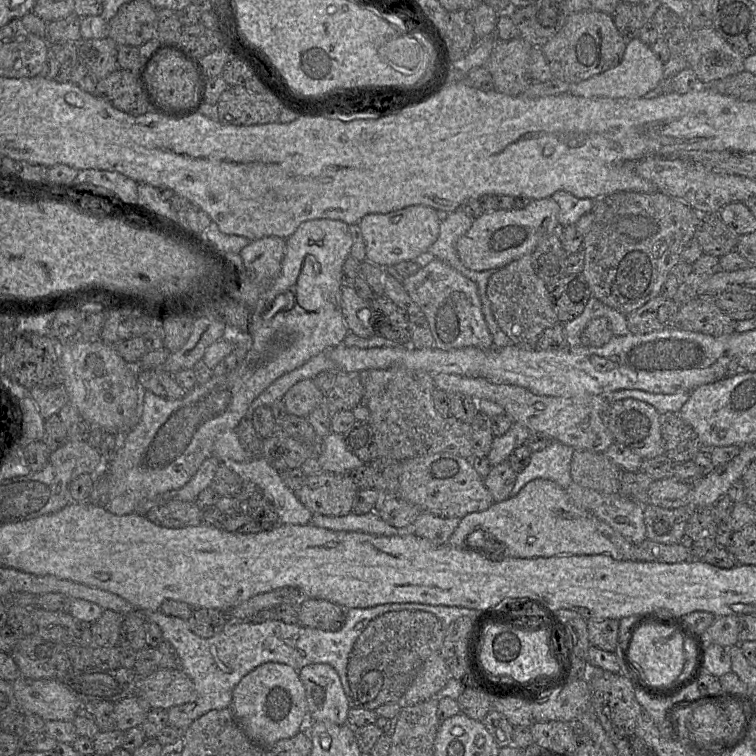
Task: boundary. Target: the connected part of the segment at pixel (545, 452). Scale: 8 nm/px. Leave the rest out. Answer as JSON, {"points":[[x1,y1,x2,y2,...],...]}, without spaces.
{"points":[[552,441,545,449,533,452,530,463,517,475,511,496,534,479,548,479,567,488,572,482,571,461,575,449,571,446]]}

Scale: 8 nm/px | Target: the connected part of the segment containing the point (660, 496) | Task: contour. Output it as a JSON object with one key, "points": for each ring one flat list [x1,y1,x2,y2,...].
{"points":[[675,477,655,479,647,492,647,503,666,508,690,507,691,486]]}

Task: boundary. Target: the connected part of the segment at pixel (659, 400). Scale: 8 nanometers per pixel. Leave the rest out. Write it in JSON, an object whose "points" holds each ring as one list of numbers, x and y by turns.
{"points":[[622,389,608,395,608,399,610,401,619,401,632,398,652,405,660,414,665,412,678,413,690,397,690,393,691,391,675,394,661,394,638,389]]}

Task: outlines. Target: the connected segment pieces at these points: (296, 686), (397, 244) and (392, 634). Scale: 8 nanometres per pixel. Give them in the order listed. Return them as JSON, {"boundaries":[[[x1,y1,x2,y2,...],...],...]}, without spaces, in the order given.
{"boundaries":[[[282,663,261,664,244,676,233,690,230,710,247,737,265,751,271,751,278,741,299,732,309,733,313,722,299,671]],[[410,205,389,213,370,213,360,221,366,259,382,268,395,266,404,260,422,261,440,232,437,210,426,205]],[[423,610,387,612,370,621,355,641,348,662,348,682,354,705,366,710,375,710,387,703,402,703,423,663,433,653,440,653,445,630,437,616]]]}

